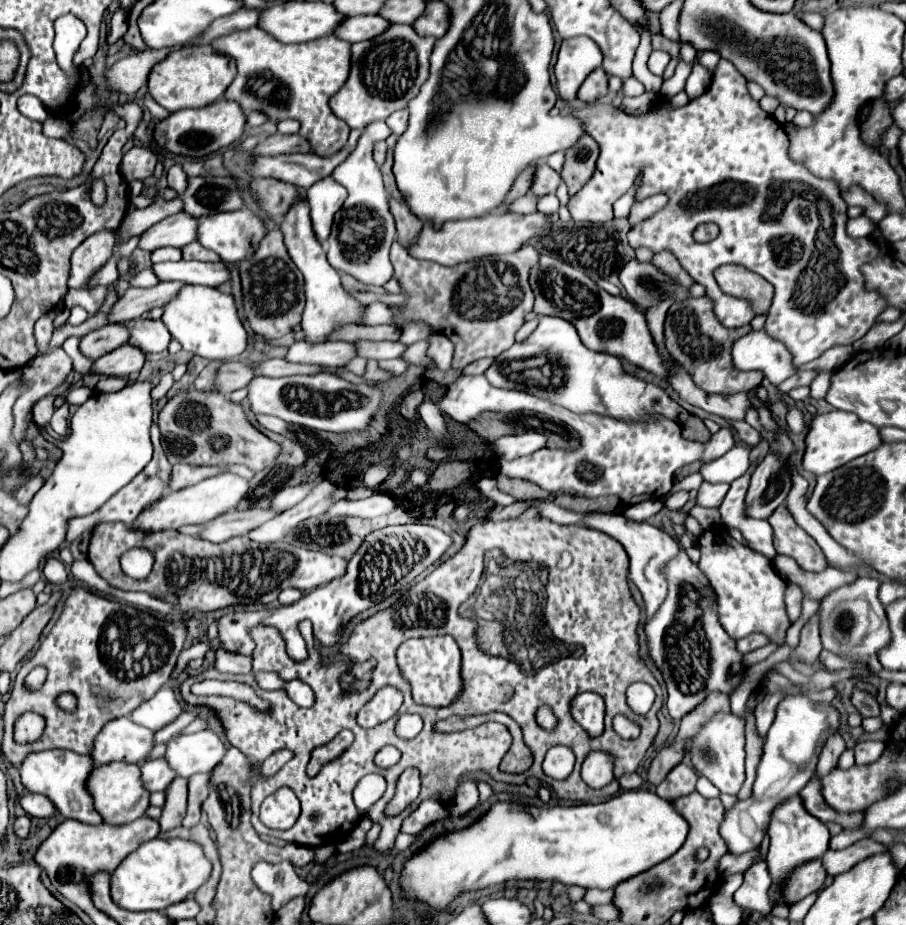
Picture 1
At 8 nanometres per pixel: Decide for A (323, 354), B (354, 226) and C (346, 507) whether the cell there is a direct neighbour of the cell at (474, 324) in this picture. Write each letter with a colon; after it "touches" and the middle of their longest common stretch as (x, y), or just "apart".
A: apart
B: touches (390, 259)
C: apart

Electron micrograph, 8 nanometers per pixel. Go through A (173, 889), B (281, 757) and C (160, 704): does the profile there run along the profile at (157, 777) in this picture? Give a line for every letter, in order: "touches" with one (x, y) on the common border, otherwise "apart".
A: apart
B: apart
C: apart

